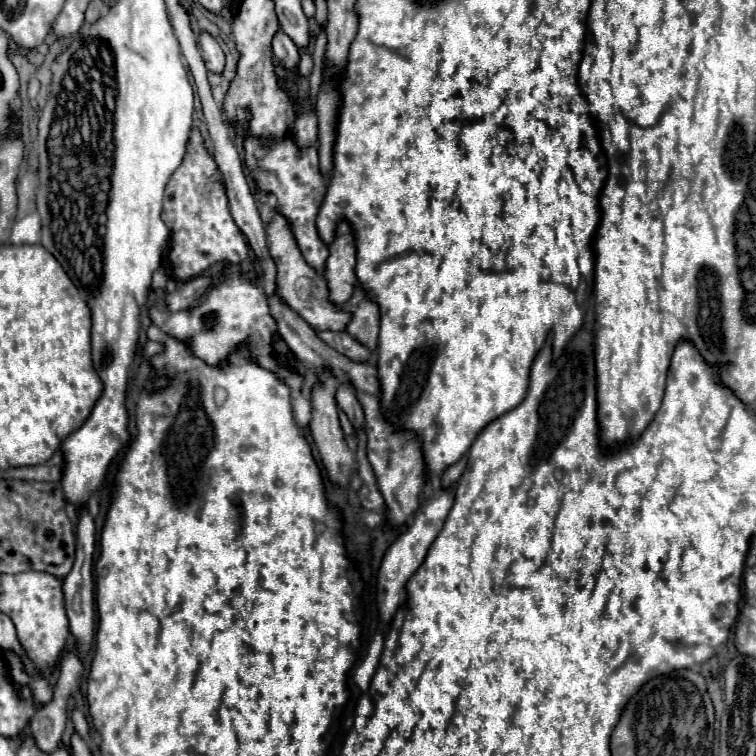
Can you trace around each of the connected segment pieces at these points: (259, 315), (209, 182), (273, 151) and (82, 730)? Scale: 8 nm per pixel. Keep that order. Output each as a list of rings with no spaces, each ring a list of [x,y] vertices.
[[[230,267],[224,273],[224,279],[220,285],[214,285],[212,291],[204,297],[200,307],[186,309],[186,311],[156,311],[154,313],[154,323],[168,335],[188,341],[190,349],[196,357],[206,361],[208,365],[218,365],[222,363],[232,351],[236,351],[236,345],[248,343],[252,349],[252,355],[256,361],[280,375],[280,379],[292,389],[292,397],[298,395],[300,385],[302,385],[302,375],[294,373],[292,369],[280,367],[276,361],[276,355],[272,351],[272,337],[276,333],[276,321],[272,319],[266,303],[266,295],[262,285],[258,283],[254,273],[242,273],[238,267]]]
[[[192,129],[186,157],[166,185],[162,207],[162,219],[172,231],[172,243],[164,263],[170,261],[172,275],[182,281],[202,275],[216,261],[230,261],[230,255],[240,255],[238,263],[246,261],[250,255],[248,245],[228,211],[228,197],[220,179],[222,175],[218,173],[216,161],[202,145],[200,131]]]
[[[284,137],[278,143],[258,141],[258,139],[246,139],[244,141],[246,151],[246,165],[250,169],[250,175],[254,177],[258,189],[264,193],[274,193],[278,199],[276,211],[284,211],[288,215],[290,227],[296,235],[298,247],[306,259],[306,263],[316,269],[318,273],[324,273],[326,259],[328,259],[328,245],[320,239],[316,231],[316,215],[326,195],[326,177],[318,169],[318,153],[316,147],[310,149],[298,149],[292,137]]]
[[[74,711],[74,713],[72,713],[72,719],[74,719],[76,733],[78,733],[82,739],[86,739],[86,737],[88,737],[90,727],[88,727],[88,721],[86,721],[86,717],[82,715],[82,711]]]

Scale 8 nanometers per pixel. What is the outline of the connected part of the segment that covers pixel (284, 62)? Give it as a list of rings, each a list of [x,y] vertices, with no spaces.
[[[278,31],[278,33],[274,35],[272,47],[274,47],[274,55],[278,57],[280,65],[282,65],[286,71],[296,73],[296,71],[298,71],[298,61],[300,61],[300,51],[298,51],[298,47],[292,43],[292,39],[288,39],[288,35],[286,35],[284,31]]]

